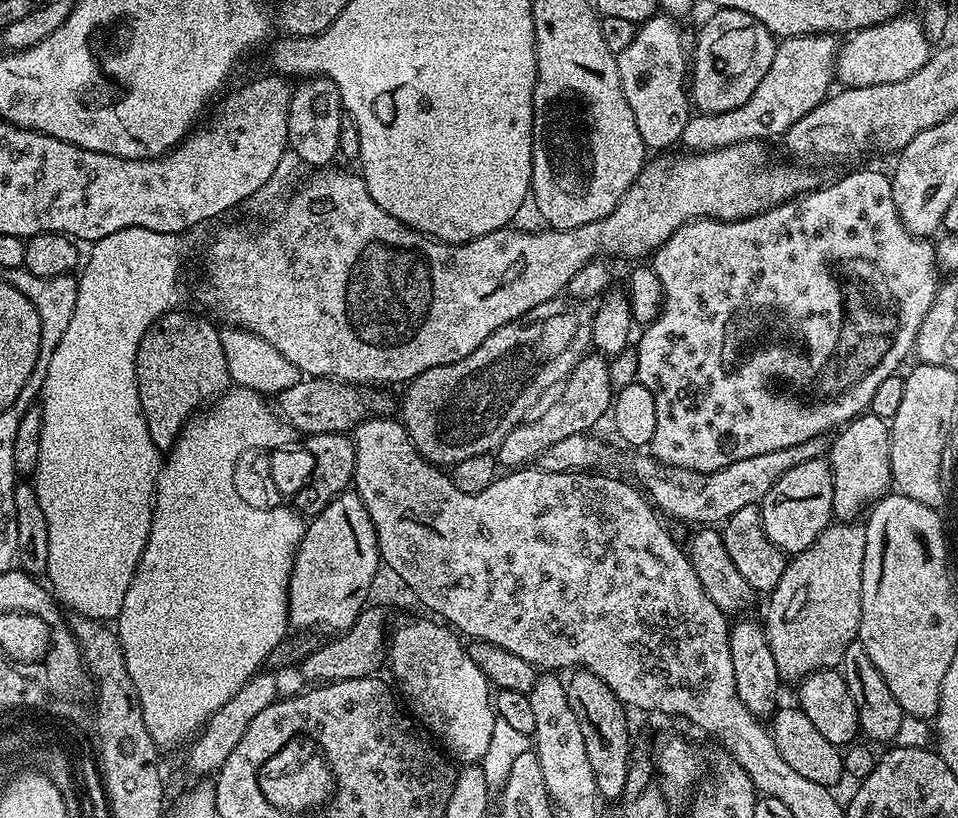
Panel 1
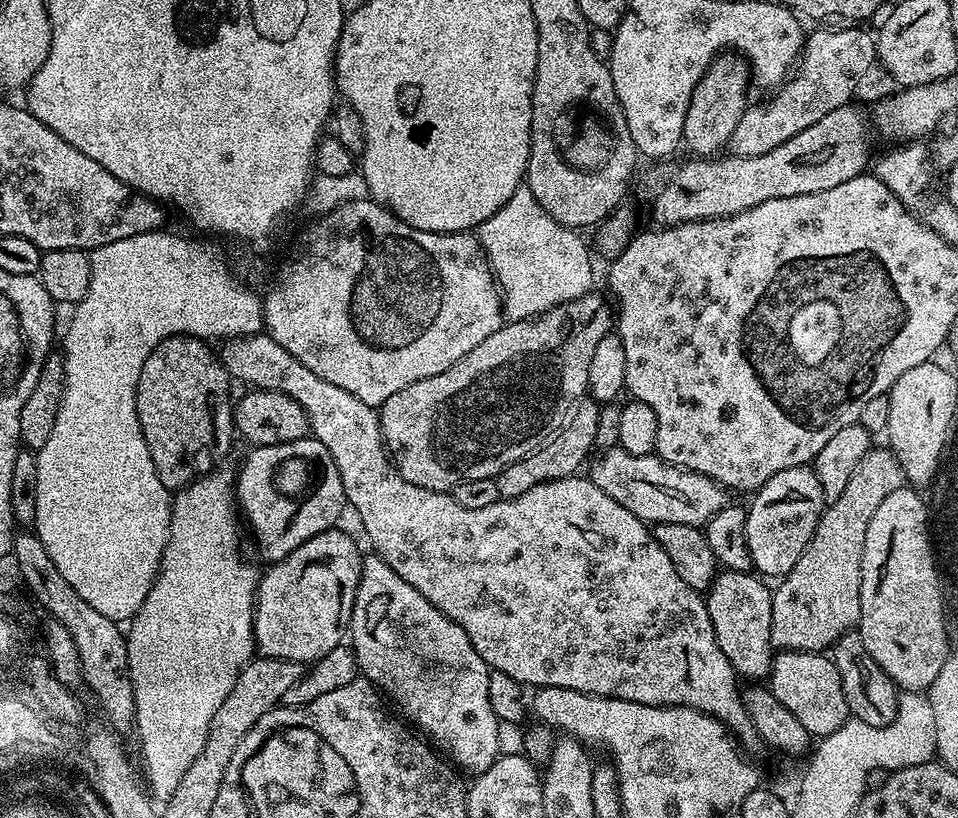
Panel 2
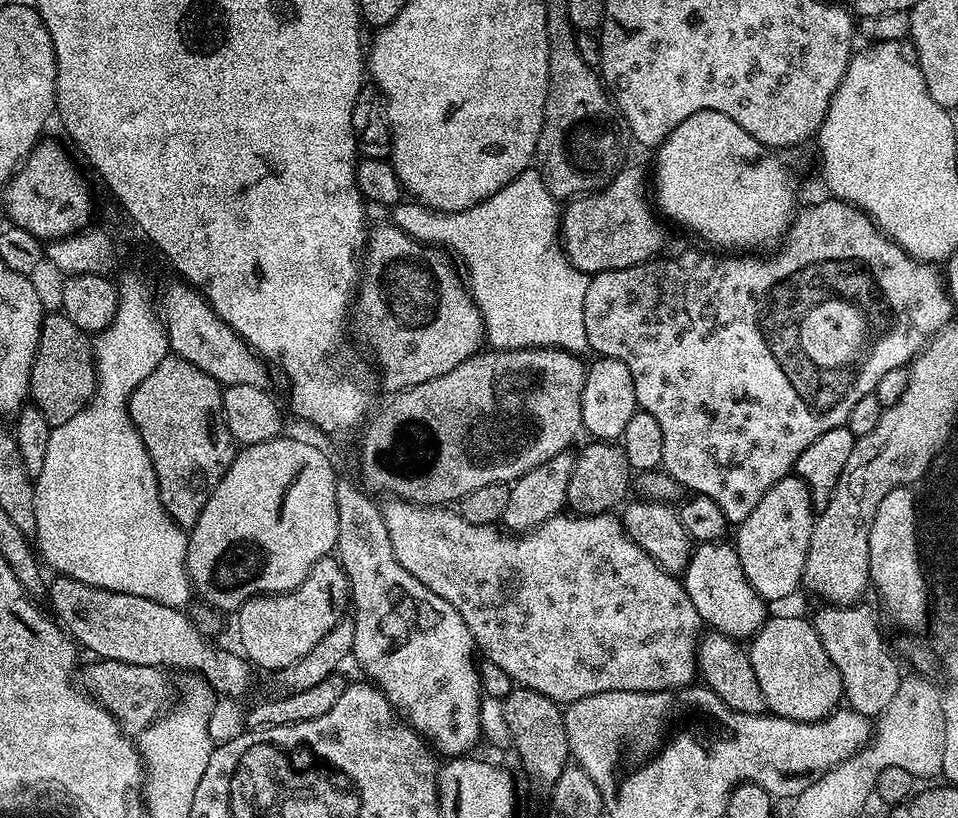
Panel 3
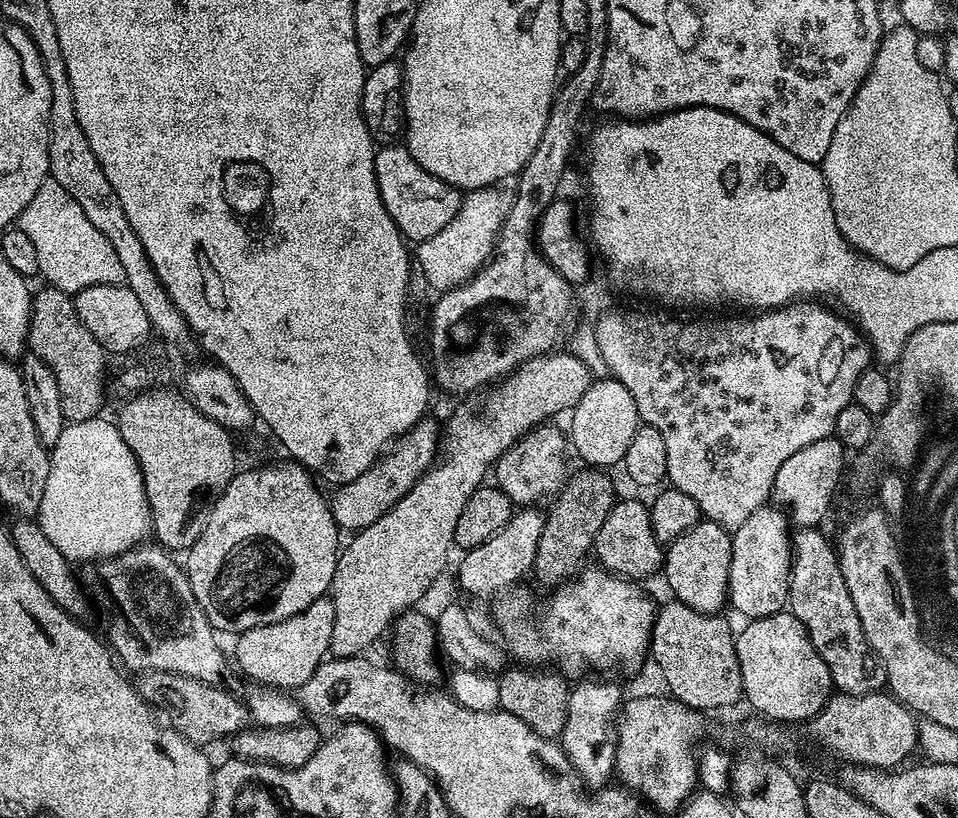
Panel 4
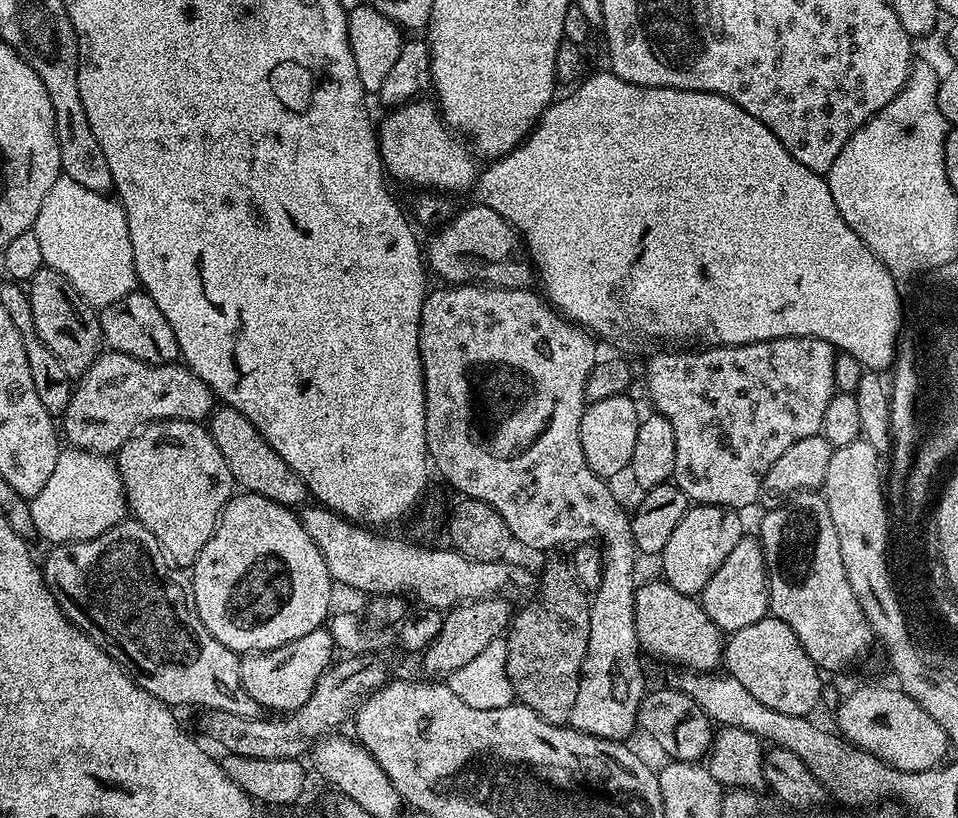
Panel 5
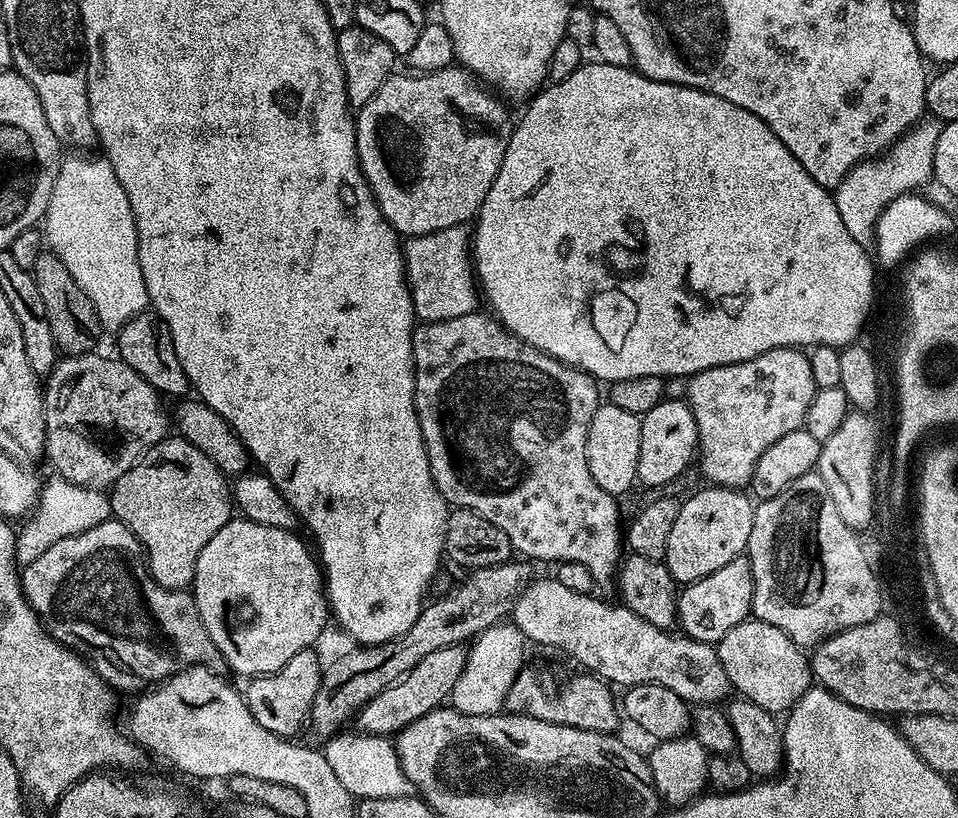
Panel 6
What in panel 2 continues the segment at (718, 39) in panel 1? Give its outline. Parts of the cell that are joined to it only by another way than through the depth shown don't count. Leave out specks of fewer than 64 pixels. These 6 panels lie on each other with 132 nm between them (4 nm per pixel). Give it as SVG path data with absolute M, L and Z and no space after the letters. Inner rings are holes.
M721 54L712 61L706 74L698 82L686 110L683 143L700 158L712 158L723 153L728 147L728 139L736 129L738 107L743 105L750 89L750 69L743 59L736 54Z

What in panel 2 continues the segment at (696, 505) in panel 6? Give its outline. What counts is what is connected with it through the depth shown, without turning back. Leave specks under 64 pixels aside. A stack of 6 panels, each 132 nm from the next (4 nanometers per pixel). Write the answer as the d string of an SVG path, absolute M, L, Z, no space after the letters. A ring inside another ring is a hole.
M717 571L712 584L706 593L706 603L710 622L714 626L714 638L718 638L718 646L722 646L722 654L730 662L730 666L736 671L737 677L748 682L760 682L771 673L774 645L770 634L770 622L772 621L772 594L773 589L767 588L765 581L759 575L752 572Z

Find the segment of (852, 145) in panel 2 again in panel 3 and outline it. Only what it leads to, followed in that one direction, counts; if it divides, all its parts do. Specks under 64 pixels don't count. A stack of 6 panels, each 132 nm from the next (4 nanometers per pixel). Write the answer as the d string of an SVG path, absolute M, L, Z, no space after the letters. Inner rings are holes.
M632 162L625 163L620 173L605 188L569 199L565 204L560 217L560 242L568 260L578 271L595 274L622 270L635 264L647 264L663 253L660 252L664 248L664 228L660 225L661 217L650 199L649 181L648 184L644 181L644 172L638 165Z

